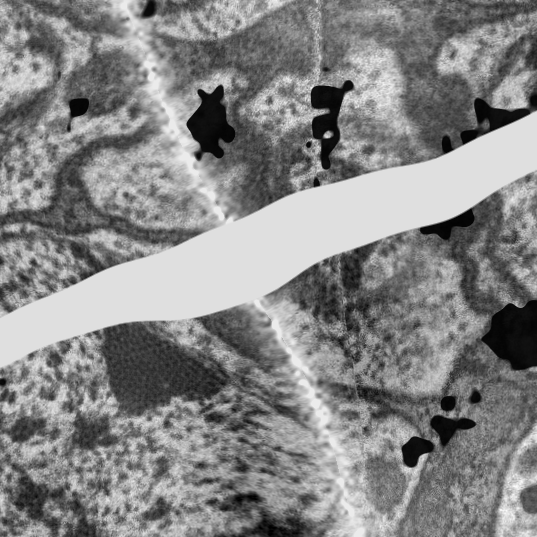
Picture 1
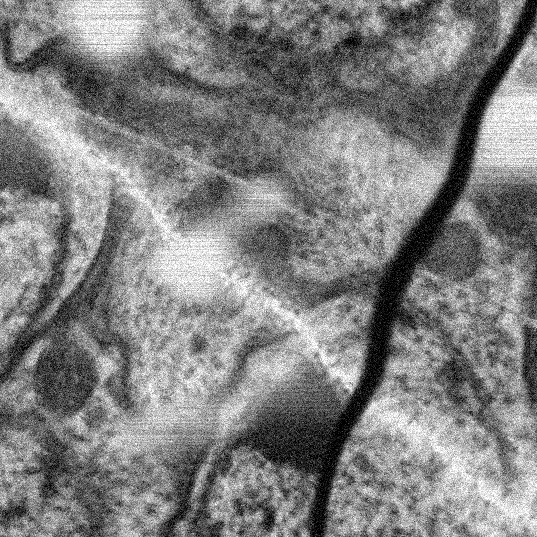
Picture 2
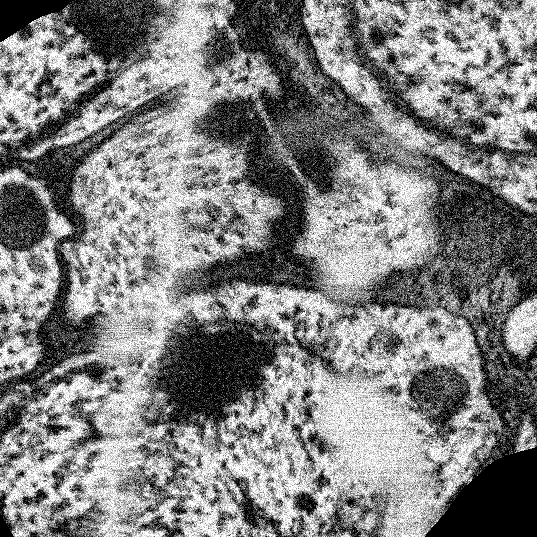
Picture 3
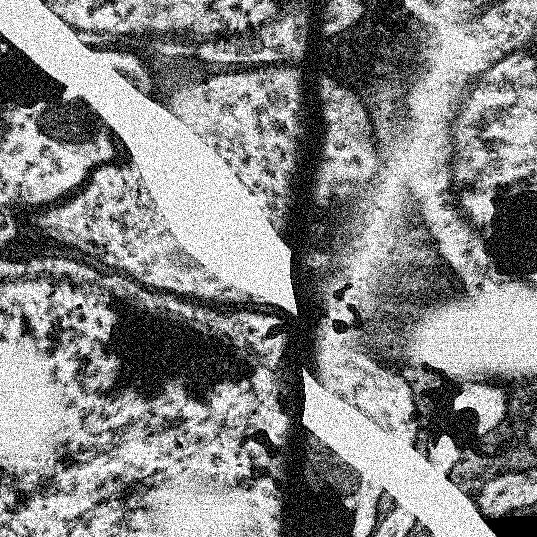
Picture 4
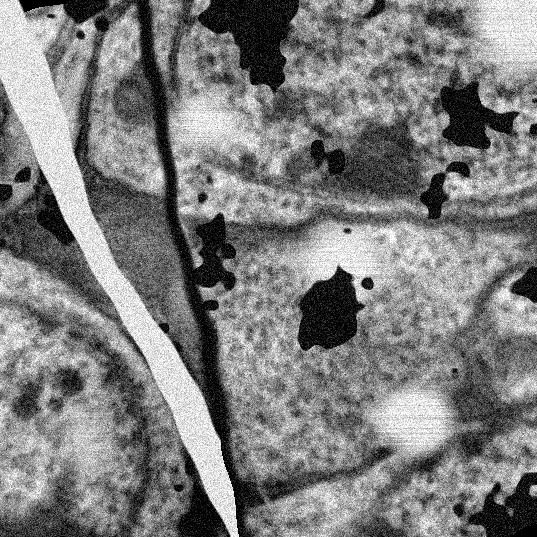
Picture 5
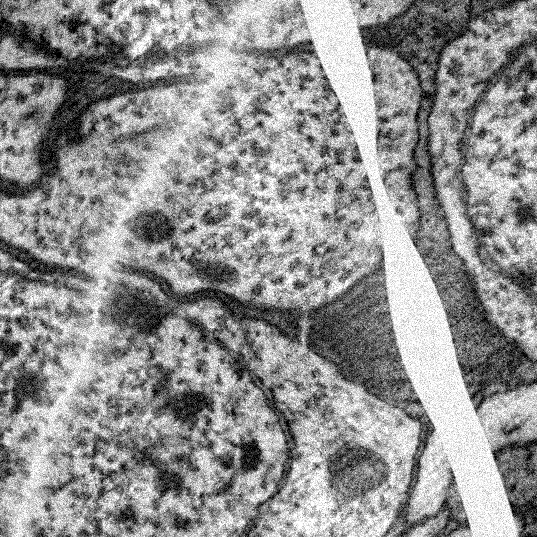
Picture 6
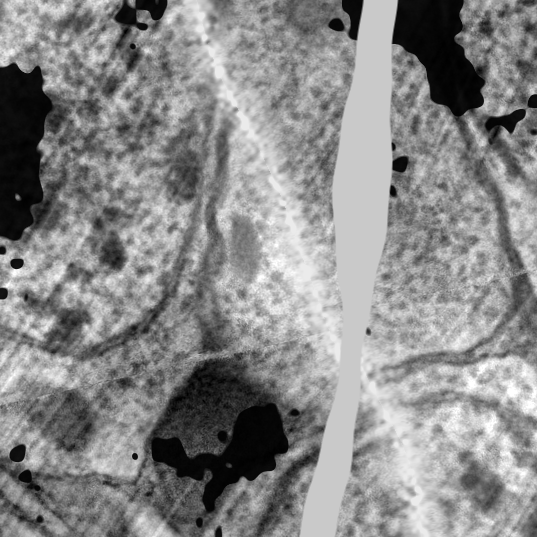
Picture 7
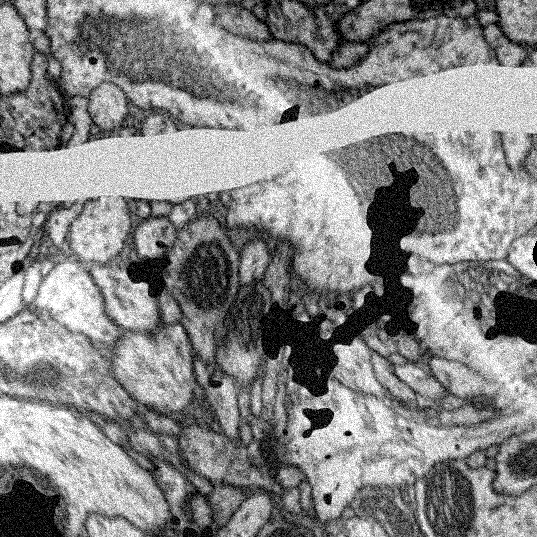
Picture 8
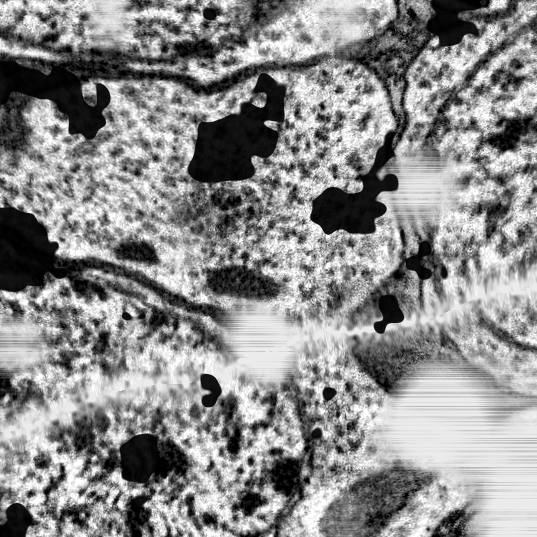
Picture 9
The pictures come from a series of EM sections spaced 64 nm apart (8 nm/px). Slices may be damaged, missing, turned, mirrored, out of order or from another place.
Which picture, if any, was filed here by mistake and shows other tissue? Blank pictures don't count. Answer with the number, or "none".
8

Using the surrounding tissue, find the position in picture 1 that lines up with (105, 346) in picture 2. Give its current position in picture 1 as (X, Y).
(140, 110)

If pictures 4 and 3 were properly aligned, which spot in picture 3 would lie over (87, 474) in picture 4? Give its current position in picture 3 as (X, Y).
(215, 492)

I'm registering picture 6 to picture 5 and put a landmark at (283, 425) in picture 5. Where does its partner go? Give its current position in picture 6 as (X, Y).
(281, 104)

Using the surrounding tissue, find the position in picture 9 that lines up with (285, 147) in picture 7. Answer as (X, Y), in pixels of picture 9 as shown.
(174, 208)

